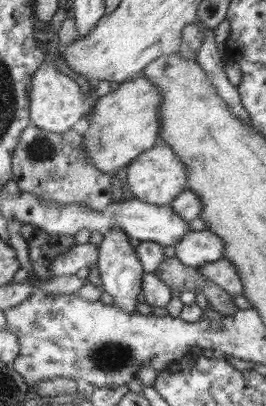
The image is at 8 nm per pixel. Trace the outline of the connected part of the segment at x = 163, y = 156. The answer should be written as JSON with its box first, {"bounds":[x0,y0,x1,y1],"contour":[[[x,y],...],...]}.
{"bounds":[125,140,187,206],"contour":[[[158,140],[151,149],[142,151],[134,161],[127,163],[125,184],[131,197],[160,206],[175,199],[187,187],[187,168],[163,140]]]}

